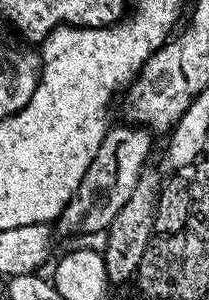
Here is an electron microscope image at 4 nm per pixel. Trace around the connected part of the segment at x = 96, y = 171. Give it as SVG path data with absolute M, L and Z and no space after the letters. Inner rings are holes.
M146 130L134 131L138 132L107 131L100 150L96 150L96 158L92 158L92 166L84 170L84 178L80 178L80 186L76 186L76 194L72 194L68 206L64 206L58 216L56 232L59 237L90 236L93 232L102 234L109 224L121 217L118 215L133 198L138 188L138 179L142 176L142 167L150 156L151 133Z

